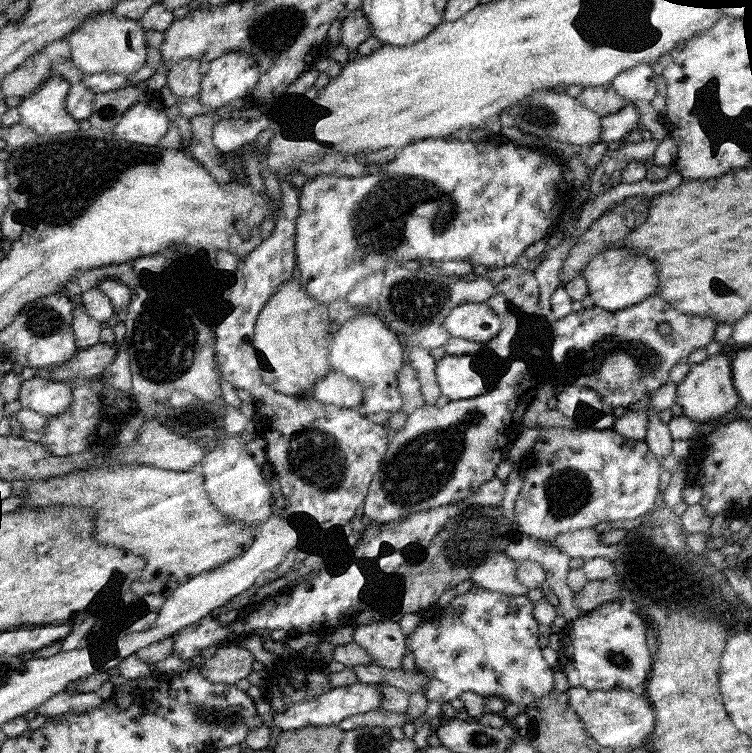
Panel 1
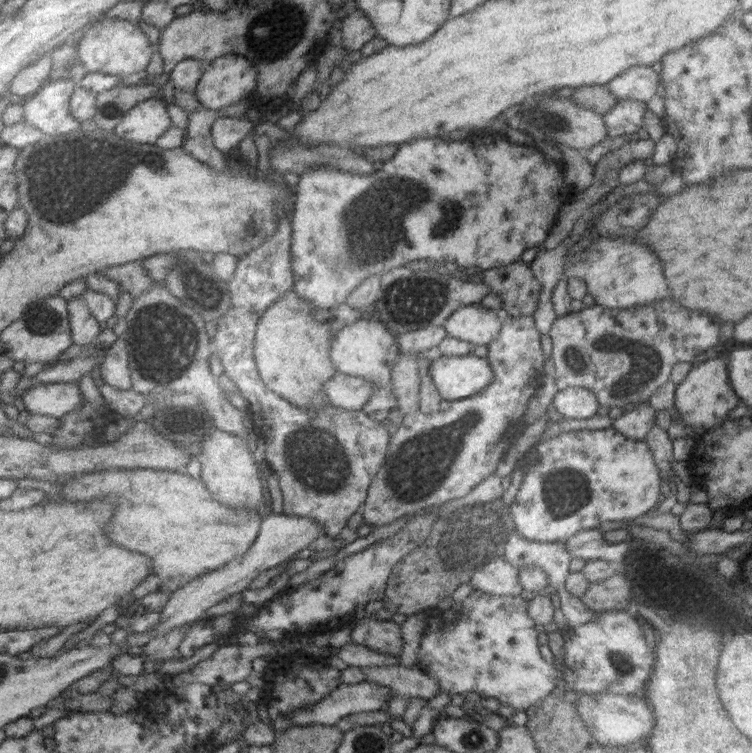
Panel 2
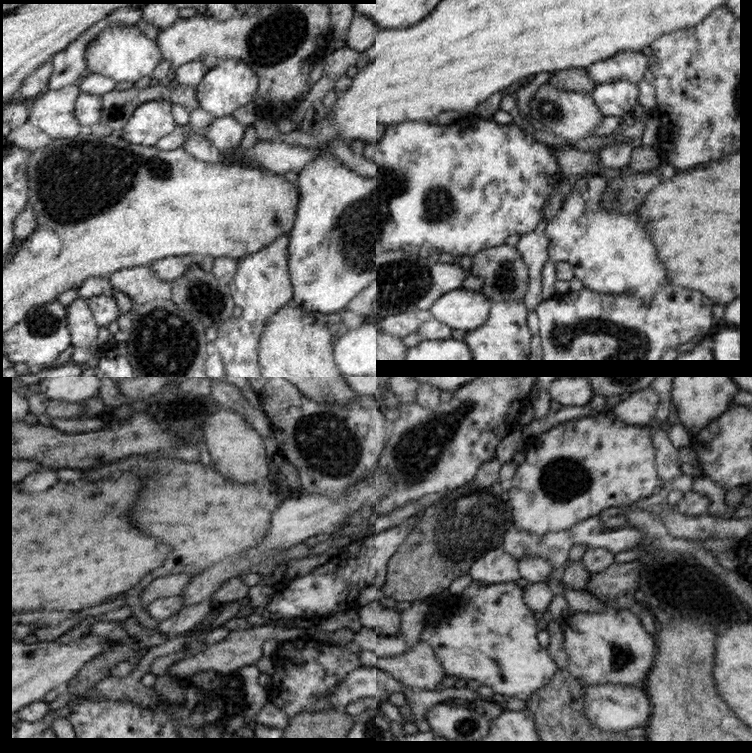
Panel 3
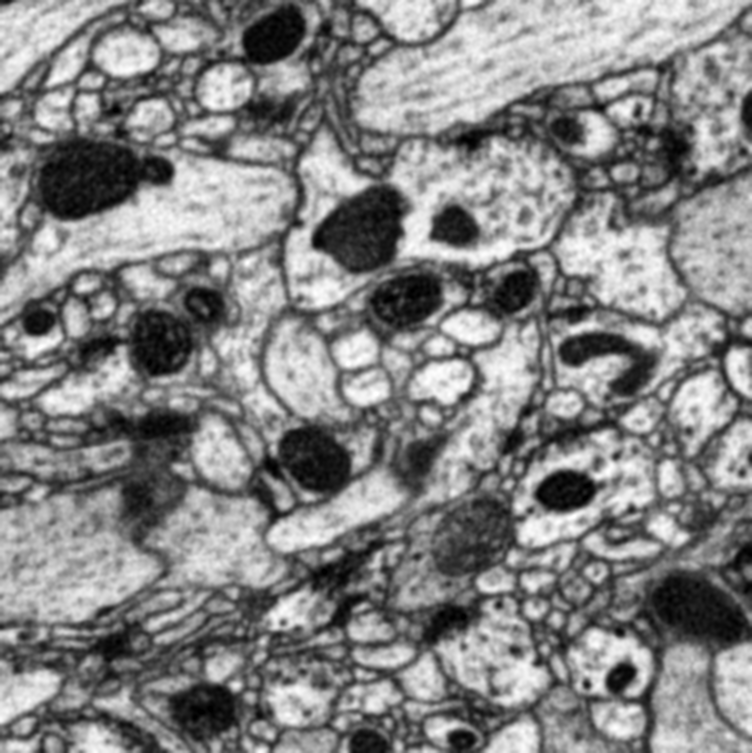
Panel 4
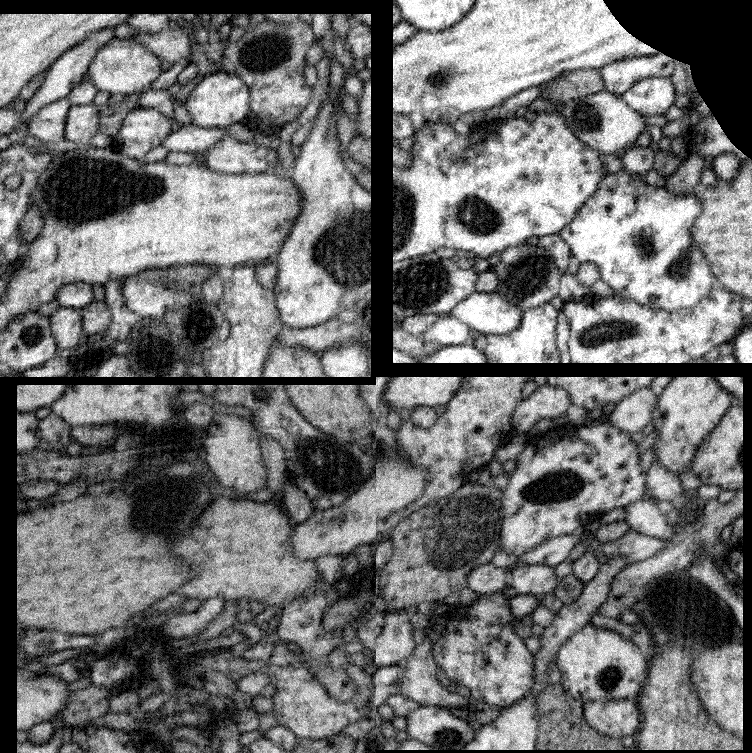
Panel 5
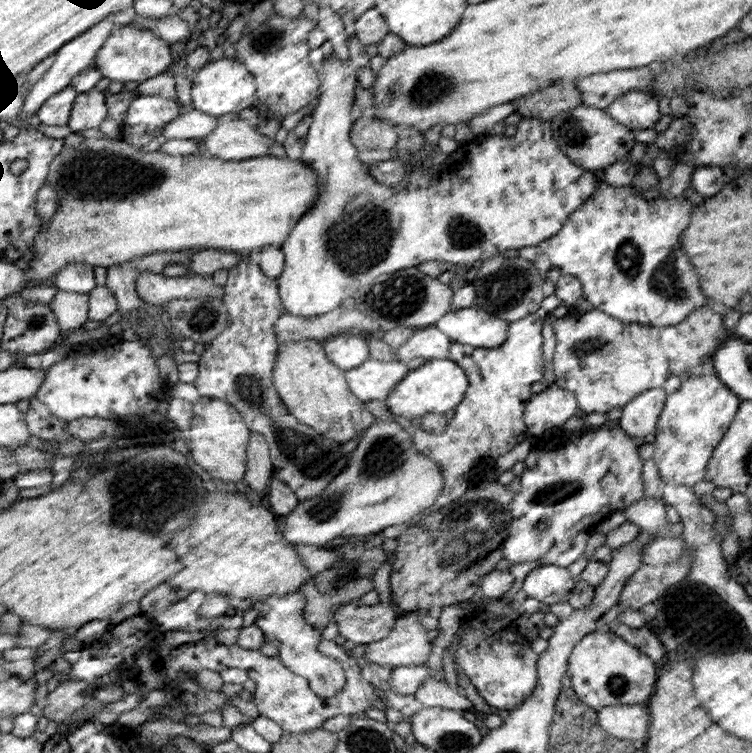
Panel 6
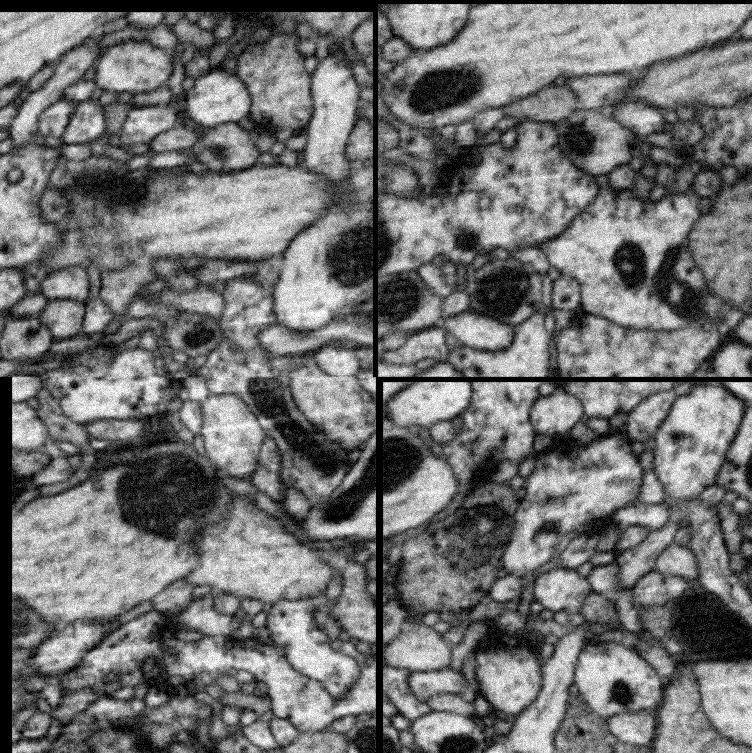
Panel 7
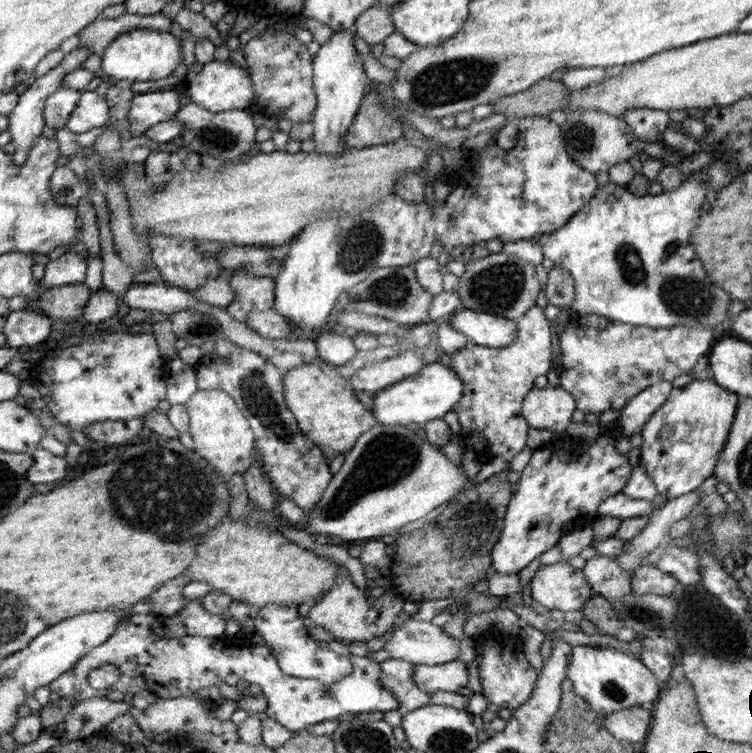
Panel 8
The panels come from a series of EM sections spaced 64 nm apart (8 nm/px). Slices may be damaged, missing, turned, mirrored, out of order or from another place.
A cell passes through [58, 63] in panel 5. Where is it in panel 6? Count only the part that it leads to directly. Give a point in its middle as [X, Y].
[77, 56]

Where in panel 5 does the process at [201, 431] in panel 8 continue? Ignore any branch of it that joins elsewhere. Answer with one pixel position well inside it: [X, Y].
[234, 453]

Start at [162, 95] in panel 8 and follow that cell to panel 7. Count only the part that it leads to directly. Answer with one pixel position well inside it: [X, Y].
[143, 125]

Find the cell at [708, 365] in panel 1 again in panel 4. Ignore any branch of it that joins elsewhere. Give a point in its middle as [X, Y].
[703, 406]

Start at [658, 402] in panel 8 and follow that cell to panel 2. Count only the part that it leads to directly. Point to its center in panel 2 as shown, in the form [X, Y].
[636, 424]

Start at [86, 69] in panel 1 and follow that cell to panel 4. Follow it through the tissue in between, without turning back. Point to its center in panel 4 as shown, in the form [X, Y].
[124, 53]

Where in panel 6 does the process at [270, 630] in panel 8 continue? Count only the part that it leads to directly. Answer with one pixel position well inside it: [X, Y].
[282, 620]

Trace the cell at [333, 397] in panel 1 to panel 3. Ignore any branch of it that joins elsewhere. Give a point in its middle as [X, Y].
[367, 377]

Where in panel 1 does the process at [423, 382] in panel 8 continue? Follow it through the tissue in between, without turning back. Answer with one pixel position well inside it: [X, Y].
[461, 377]

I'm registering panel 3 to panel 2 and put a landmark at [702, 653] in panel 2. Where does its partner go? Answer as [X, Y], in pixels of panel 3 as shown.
[701, 641]

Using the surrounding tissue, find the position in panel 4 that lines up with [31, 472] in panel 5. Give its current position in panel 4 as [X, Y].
[14, 464]

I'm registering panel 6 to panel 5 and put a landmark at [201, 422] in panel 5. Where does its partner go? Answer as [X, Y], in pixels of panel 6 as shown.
[184, 414]

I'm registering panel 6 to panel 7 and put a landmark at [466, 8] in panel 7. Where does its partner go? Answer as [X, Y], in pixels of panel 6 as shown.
[465, 4]

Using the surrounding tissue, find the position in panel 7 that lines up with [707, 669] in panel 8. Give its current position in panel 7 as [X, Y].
[713, 674]

